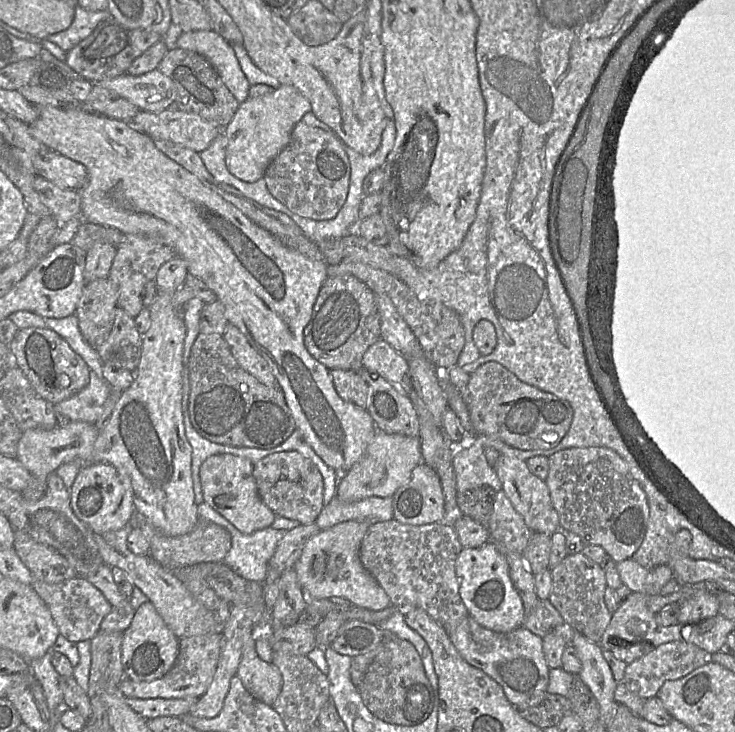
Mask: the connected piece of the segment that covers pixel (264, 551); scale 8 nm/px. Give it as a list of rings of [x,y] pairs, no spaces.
[[[205,501],[198,506],[198,515],[201,520],[215,523],[230,533],[231,549],[227,553],[224,563],[239,576],[249,581],[263,583],[267,577],[268,563],[274,555],[279,541],[284,537],[287,530],[268,527],[255,531],[252,534],[243,534]]]

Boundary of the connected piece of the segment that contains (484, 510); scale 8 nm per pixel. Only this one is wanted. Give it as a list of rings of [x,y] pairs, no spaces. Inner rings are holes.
[[[480,485],[463,492],[457,492],[458,513],[468,516],[488,529],[496,492],[489,485]]]

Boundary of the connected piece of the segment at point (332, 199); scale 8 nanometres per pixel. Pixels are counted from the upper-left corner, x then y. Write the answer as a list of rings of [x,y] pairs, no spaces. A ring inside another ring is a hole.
[[[301,120],[294,126],[288,145],[266,169],[263,179],[270,193],[291,211],[313,220],[330,220],[347,199],[350,163],[337,137]]]

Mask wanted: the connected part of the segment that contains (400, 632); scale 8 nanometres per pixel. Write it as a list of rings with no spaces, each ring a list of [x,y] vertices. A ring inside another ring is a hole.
[[[397,609],[386,620],[380,623],[379,626],[381,629],[388,629],[398,638],[407,640],[413,644],[422,660],[426,676],[433,687],[436,697],[439,688],[438,677],[435,672],[431,650],[422,636],[410,628],[402,612]]]

